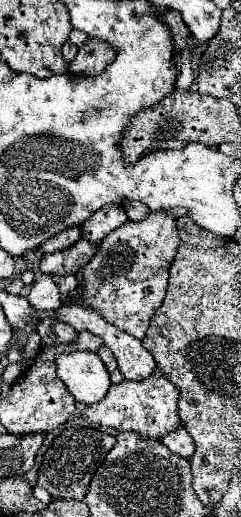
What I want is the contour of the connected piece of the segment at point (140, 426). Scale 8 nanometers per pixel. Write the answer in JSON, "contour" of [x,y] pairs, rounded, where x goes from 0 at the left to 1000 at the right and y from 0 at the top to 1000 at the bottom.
{"contour":[[[647,712],[639,723],[606,735],[581,735],[581,739],[506,735],[498,743],[465,743],[448,762],[415,778],[357,785],[332,805],[432,828],[556,836],[556,839],[581,839],[589,847],[672,851],[680,839],[730,836],[730,828],[755,824],[739,805],[739,785],[730,785],[739,762],[747,762],[739,750],[689,727],[672,727],[664,712]]]}

